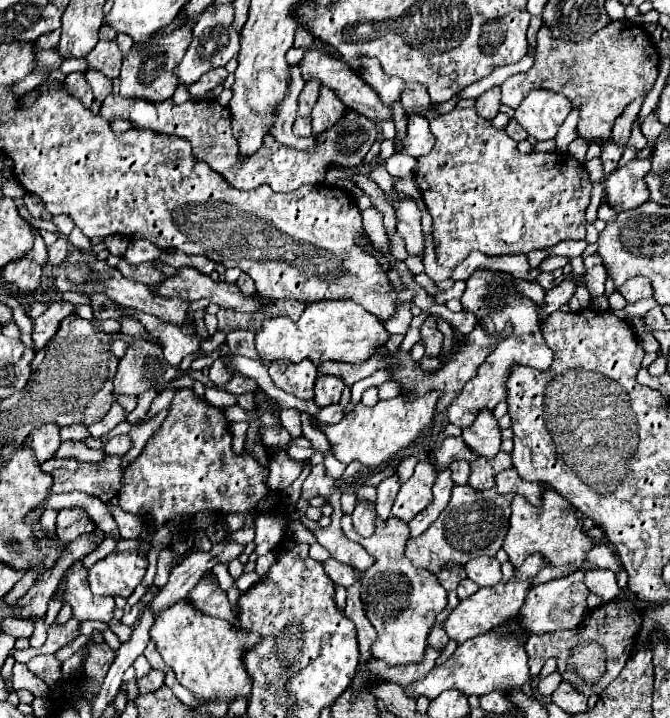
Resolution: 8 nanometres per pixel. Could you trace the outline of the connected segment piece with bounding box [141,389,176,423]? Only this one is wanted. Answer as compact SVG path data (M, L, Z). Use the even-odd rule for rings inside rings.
M166 389L159 395L157 395L149 407L145 420L141 423L147 422L148 420L150 420L150 418L152 418L152 416L155 416L162 410L167 410L173 400L175 392L176 389Z

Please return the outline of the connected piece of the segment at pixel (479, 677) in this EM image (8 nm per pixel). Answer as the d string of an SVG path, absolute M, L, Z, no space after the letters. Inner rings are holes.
M510 620L506 624L502 624L496 630L490 630L482 636L470 638L466 640L462 646L456 648L456 652L446 660L446 664L438 664L434 666L426 678L414 682L414 686L408 686L406 692L410 698L428 698L434 700L438 698L438 694L442 694L444 690L460 690L466 696L482 696L488 694L492 690L506 690L506 688L518 688L524 682L532 680L530 672L528 672L528 664L526 664L526 650L524 646L520 646L518 638L522 636L522 628L518 626L516 620ZM506 626L512 626L516 632L510 636L504 636L502 632L506 630Z

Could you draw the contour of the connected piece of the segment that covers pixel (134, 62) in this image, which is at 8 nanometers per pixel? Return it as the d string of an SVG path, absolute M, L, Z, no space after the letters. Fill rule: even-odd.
M188 18L180 28L172 30L172 32L156 32L144 48L140 48L140 50L132 48L124 56L124 62L122 62L120 96L124 96L124 98L146 98L148 102L170 100L174 90L180 84L178 78L174 78L174 66L178 66L178 62L182 60L182 56L186 54L186 50L190 46L194 22L196 20Z

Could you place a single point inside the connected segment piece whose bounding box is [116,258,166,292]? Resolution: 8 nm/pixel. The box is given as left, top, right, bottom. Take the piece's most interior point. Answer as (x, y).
(147, 273)

